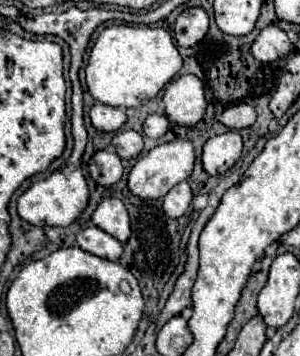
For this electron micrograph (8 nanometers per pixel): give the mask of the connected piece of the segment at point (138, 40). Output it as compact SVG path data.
M113 24L99 34L89 54L89 64L85 70L87 88L89 94L101 104L137 108L155 98L159 90L181 70L181 64L181 54L165 28Z

